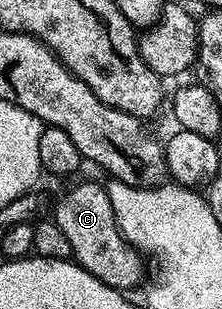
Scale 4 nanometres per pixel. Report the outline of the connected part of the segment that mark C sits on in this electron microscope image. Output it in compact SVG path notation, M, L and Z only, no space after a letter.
M80 183L72 187L56 203L54 218L58 229L70 240L72 259L86 269L98 281L110 285L116 291L131 292L131 287L140 283L144 275L141 252L128 242L116 224L116 214L110 205L107 186L96 183Z

